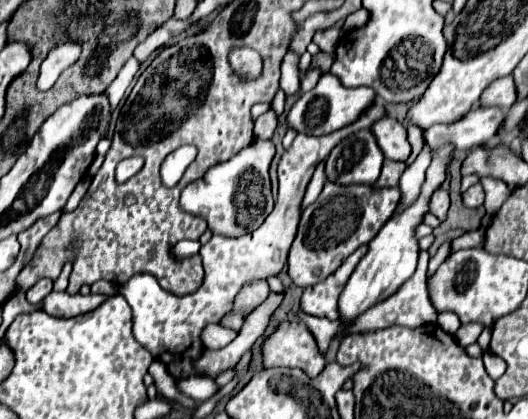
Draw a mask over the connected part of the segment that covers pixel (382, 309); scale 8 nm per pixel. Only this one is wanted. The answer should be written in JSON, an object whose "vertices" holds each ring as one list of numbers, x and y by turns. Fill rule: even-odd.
{"vertices":[[420,251,418,255,418,269,412,275,412,279,408,279,408,283,404,283,396,295,388,297,386,301,378,303,376,307,370,307,360,321,354,321,354,327,350,327,350,333,358,333,358,331,372,331,372,329,384,329,384,327,392,327,392,325,406,325,406,327,420,327,426,323,436,323,436,309,430,303,428,297,428,289,426,289,426,269,428,269,428,251]]}

